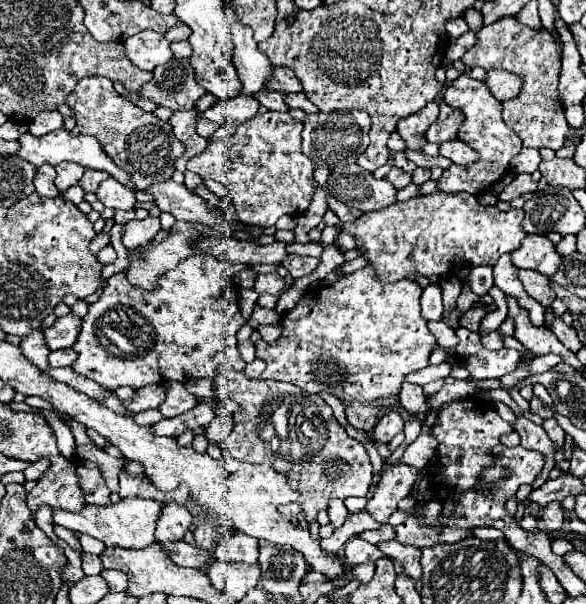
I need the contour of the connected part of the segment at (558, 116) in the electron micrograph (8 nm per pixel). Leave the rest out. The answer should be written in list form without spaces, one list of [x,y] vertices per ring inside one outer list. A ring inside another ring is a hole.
[[[506,16],[478,32],[478,42],[470,48],[462,64],[480,66],[484,70],[508,70],[524,80],[516,100],[502,102],[504,122],[522,138],[524,146],[558,150],[566,142],[568,122],[564,118],[564,104],[558,98],[558,74],[560,74],[560,46],[552,32],[544,26],[530,28],[518,22],[516,16]]]

